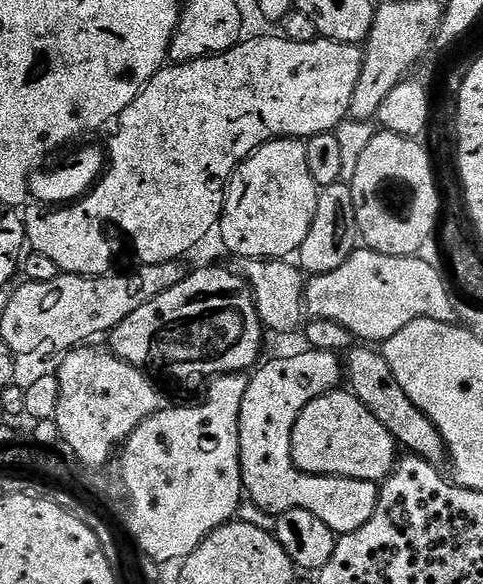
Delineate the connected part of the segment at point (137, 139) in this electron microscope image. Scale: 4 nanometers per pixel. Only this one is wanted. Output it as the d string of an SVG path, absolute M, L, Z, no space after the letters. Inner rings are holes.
M276 35L276 37L255 37L252 41L240 40L228 53L218 53L215 57L202 57L196 61L184 61L182 63L171 63L155 72L153 79L121 111L121 115L114 122L115 134L111 137L111 149L109 147L109 164L105 172L99 178L97 184L86 196L80 197L74 203L66 207L55 207L52 213L42 213L40 206L35 203L28 204L22 214L23 223L27 227L26 244L32 250L41 255L46 255L53 262L59 262L60 273L72 273L78 277L105 277L112 272L111 260L115 257L115 249L107 238L107 228L116 225L125 236L131 240L135 248L136 262L139 265L160 265L186 258L186 253L194 245L199 245L210 233L216 232L219 218L223 216L223 204L227 198L227 184L231 181L236 169L243 164L247 158L252 157L265 143L279 141L282 137L293 137L306 139L313 135L321 135L338 130L339 124L348 120L351 111L351 100L353 91L357 88L357 79L361 79L361 67L363 66L364 50L358 45L346 45L336 41L324 41L316 39L309 43L297 43L290 41L287 37Z

